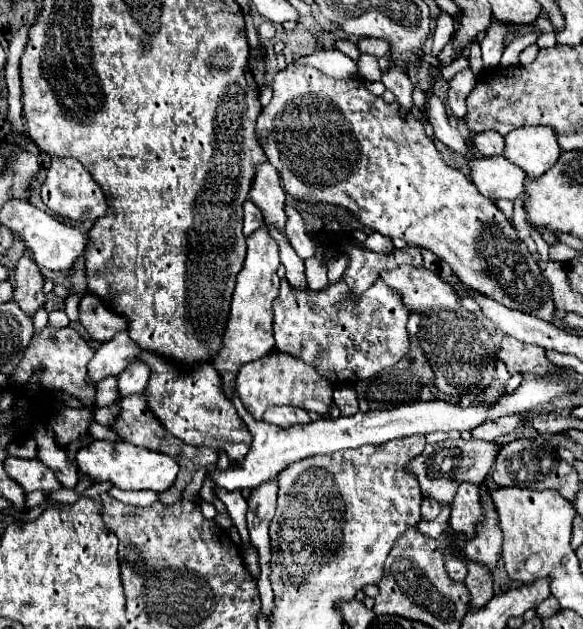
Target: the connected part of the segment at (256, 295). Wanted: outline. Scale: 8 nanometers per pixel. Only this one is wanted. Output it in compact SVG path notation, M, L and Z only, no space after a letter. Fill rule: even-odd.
M260 227L258 231L254 231L246 239L246 243L248 243L248 255L242 271L236 277L236 289L232 295L232 311L224 333L224 345L212 361L212 365L222 375L222 387L228 397L232 397L234 393L234 373L228 371L226 367L242 367L244 363L256 361L274 349L272 303L278 297L278 287L280 287L280 279L276 275L276 267L280 265L278 243L274 243L274 239L270 237L268 227Z

